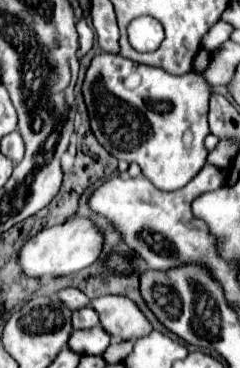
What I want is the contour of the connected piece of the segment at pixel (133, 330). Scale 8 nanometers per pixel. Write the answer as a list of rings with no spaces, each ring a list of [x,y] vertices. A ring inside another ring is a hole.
[[[98,297],[90,305],[98,311],[100,323],[112,335],[112,341],[134,341],[152,331],[142,309],[128,297]]]

